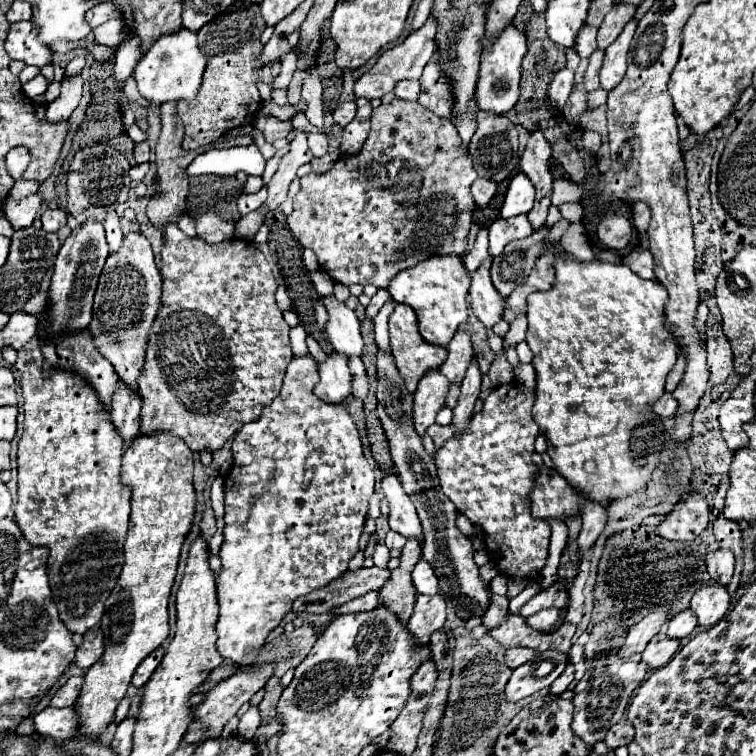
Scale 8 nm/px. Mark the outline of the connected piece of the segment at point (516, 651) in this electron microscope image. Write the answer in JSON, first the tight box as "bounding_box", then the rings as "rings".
{"bounding_box":[506,647,534,669],"rings":[[[512,647],[506,651],[506,665],[510,669],[516,669],[524,663],[528,663],[532,657],[534,657],[534,649],[528,649],[528,647]]]}

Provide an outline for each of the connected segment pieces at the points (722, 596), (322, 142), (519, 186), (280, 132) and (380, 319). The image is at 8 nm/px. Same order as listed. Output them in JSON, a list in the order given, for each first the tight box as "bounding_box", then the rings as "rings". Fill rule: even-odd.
[{"bounding_box":[692,585,730,627],"rings":[[[708,585],[694,593],[692,611],[698,615],[700,627],[716,625],[730,609],[730,595],[724,585]]]},{"bounding_box":[308,131,328,157],"rings":[[[320,131],[308,135],[308,145],[310,145],[310,151],[314,153],[314,157],[322,157],[328,153],[328,139]]]},{"bounding_box":[502,173,534,217],"rings":[[[518,173],[508,187],[504,205],[502,205],[502,217],[516,217],[522,213],[528,213],[534,203],[534,185],[524,173]]]},{"bounding_box":[256,117,293,143],"rings":[[[256,117],[256,125],[264,131],[266,141],[274,143],[276,139],[286,138],[293,130],[290,121],[278,121],[274,117]]]},{"bounding_box":[374,297,396,353],"rings":[[[388,297],[388,301],[384,303],[384,307],[378,311],[378,315],[374,317],[374,335],[376,335],[376,343],[380,349],[384,349],[386,353],[390,353],[390,345],[388,345],[388,319],[390,313],[394,311],[396,301],[392,297]]]}]

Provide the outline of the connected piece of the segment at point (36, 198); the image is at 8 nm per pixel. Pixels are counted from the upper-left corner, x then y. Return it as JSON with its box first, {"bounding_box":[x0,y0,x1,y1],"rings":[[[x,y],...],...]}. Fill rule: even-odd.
{"bounding_box":[4,193,44,231],"rings":[[[38,193],[30,195],[26,199],[20,199],[20,201],[14,201],[14,199],[6,201],[4,213],[6,213],[10,225],[14,227],[14,231],[18,231],[22,227],[30,227],[34,217],[38,215],[42,203],[44,203],[44,199]]]}

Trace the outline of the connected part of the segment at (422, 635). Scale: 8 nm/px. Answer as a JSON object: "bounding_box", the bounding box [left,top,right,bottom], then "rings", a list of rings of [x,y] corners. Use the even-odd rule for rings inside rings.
{"bounding_box":[406,595,446,645],"rings":[[[418,595],[414,613],[406,625],[408,633],[418,641],[418,645],[428,645],[430,635],[444,627],[446,603],[442,595]]]}

